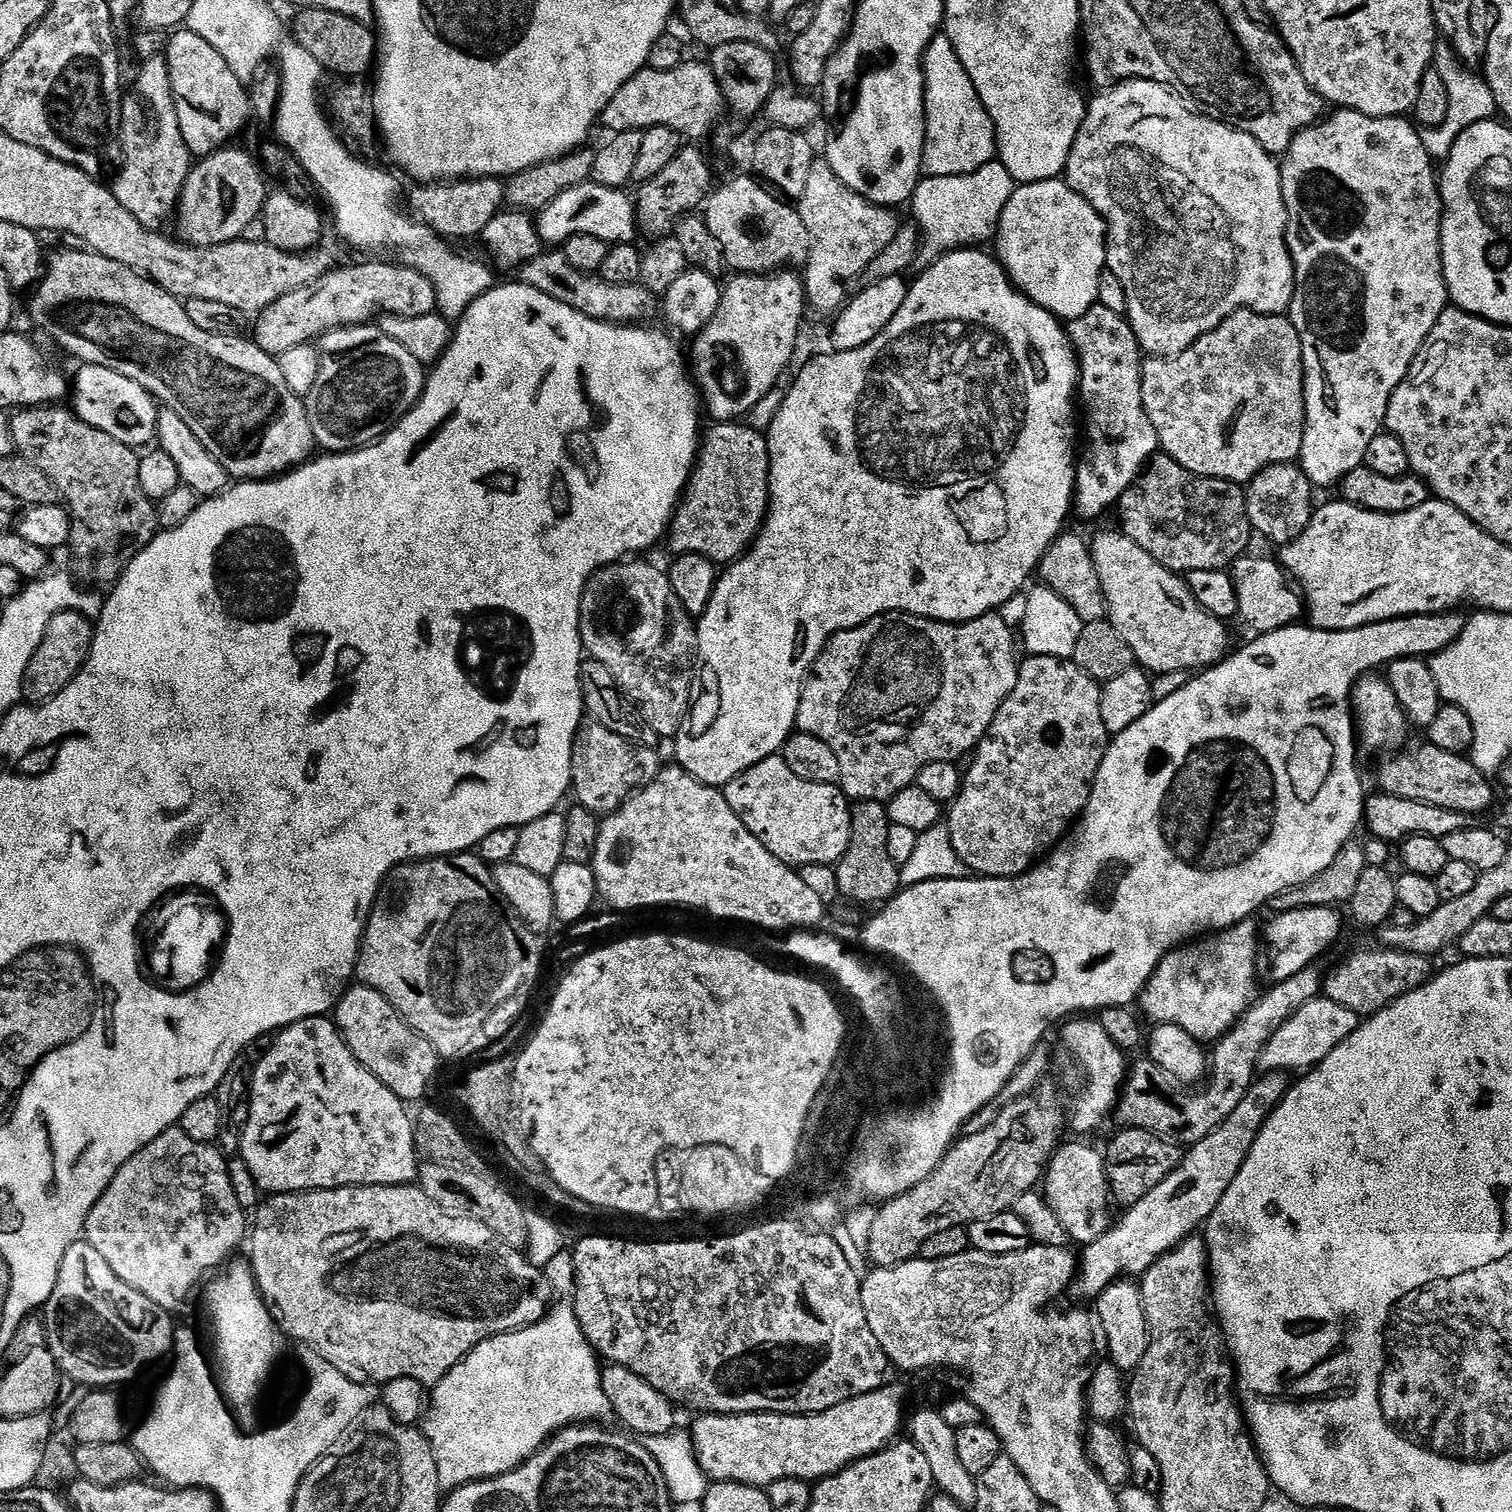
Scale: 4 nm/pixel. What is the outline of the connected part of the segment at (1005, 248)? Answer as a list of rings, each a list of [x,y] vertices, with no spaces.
[[[1063,179],[1020,184],[996,227],[995,255],[1013,285],[1061,322],[1082,318],[1098,303],[1098,282],[1108,262],[1104,220]]]

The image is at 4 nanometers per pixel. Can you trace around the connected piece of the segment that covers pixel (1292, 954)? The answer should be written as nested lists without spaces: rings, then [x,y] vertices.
[[[1314,906],[1313,908],[1299,908],[1289,912],[1279,913],[1268,925],[1262,928],[1262,944],[1266,949],[1266,968],[1272,975],[1273,981],[1294,978],[1294,974],[1302,974],[1302,970],[1313,967],[1316,959],[1324,955],[1332,943],[1340,936],[1344,928],[1345,917],[1340,917],[1339,907],[1327,908]]]

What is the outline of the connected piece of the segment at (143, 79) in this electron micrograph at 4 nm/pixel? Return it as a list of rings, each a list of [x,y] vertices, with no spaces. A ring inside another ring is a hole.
[[[163,55],[149,56],[143,61],[140,73],[136,76],[136,92],[144,99],[125,99],[120,108],[119,132],[120,173],[116,181],[111,181],[112,193],[126,206],[144,228],[159,229],[164,219],[175,213],[180,202],[180,191],[192,171],[194,157],[182,138],[178,126],[176,103],[170,90],[168,63]]]

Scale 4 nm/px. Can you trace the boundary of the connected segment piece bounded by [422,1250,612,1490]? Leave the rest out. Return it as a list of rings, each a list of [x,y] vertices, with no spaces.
[[[565,1250],[558,1253],[554,1258],[550,1258],[546,1275],[552,1284],[552,1290],[555,1296],[555,1303],[548,1310],[548,1315],[543,1316],[536,1324],[529,1324],[526,1328],[520,1328],[516,1332],[503,1332],[500,1336],[490,1338],[482,1342],[474,1349],[469,1356],[458,1366],[454,1366],[440,1379],[431,1389],[430,1399],[426,1404],[426,1411],[422,1417],[422,1431],[430,1446],[434,1450],[434,1458],[438,1462],[438,1482],[441,1489],[451,1490],[461,1488],[463,1484],[472,1484],[475,1480],[488,1480],[491,1476],[501,1476],[510,1470],[514,1470],[519,1464],[524,1464],[534,1453],[540,1449],[551,1436],[556,1435],[562,1428],[579,1425],[581,1422],[604,1422],[612,1416],[612,1407],[606,1394],[602,1390],[602,1371],[601,1361],[596,1352],[590,1346],[590,1342],[582,1334],[580,1323],[576,1317],[576,1305],[572,1299],[576,1290],[576,1258],[571,1251]]]

